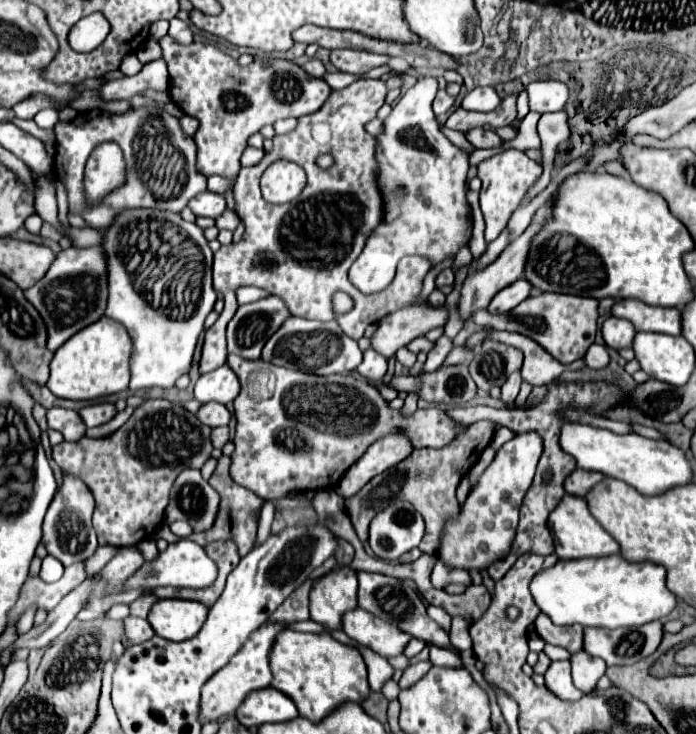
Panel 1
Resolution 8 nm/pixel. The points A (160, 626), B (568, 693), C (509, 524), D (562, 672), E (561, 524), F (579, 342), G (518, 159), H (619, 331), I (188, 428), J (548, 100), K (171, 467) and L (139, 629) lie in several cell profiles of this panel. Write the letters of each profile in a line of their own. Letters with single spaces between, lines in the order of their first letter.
A
B D
C
E
F
G
H
I K
J
L

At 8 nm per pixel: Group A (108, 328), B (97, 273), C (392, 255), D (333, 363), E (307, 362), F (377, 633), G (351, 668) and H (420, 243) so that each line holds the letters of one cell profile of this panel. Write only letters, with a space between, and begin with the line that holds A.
A
B
C H
D E
F
G

